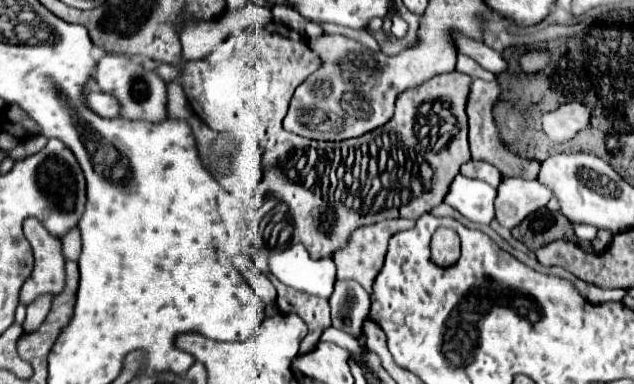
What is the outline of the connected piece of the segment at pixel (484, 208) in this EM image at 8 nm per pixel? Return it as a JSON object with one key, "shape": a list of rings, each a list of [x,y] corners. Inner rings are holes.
{"shape":[[[462,174],[454,178],[444,202],[456,208],[464,218],[476,224],[490,224],[494,218],[496,188],[482,180],[472,180]]]}

